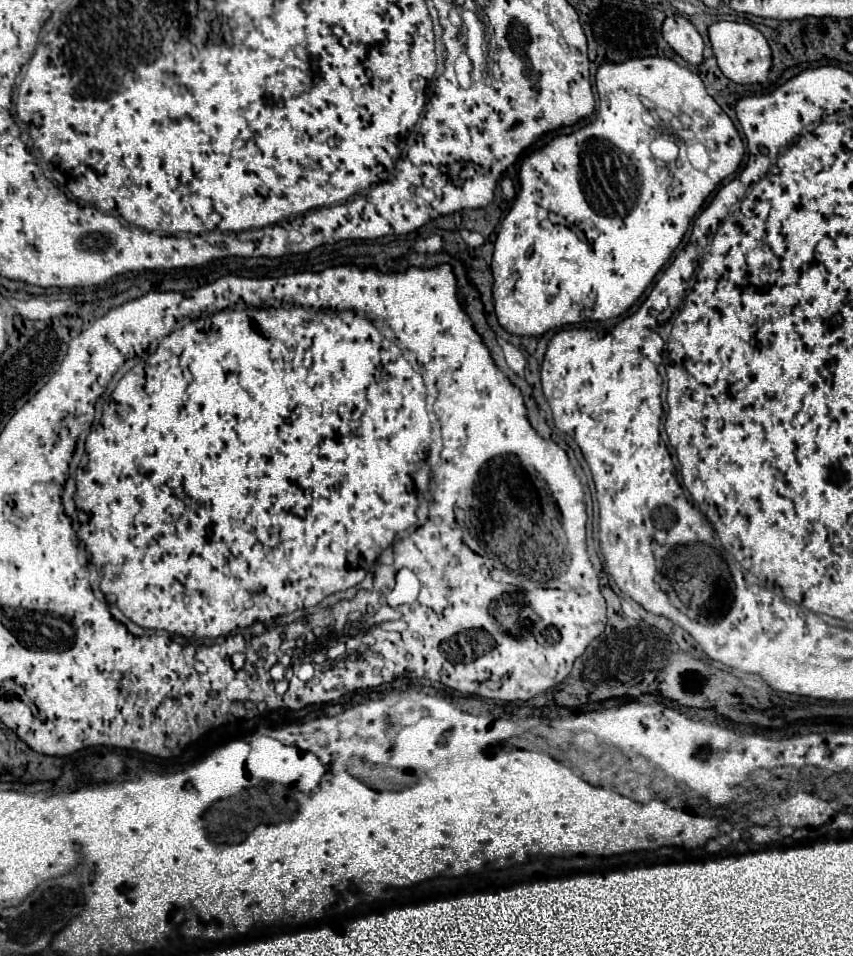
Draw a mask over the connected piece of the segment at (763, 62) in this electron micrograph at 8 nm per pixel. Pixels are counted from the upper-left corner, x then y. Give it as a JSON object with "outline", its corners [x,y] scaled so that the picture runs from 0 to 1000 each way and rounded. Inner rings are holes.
{"outline":[[[844,21],[830,29],[830,38],[832,38],[835,50],[837,50],[842,69],[851,82],[856,82],[863,88],[886,88],[886,86],[896,86],[900,82],[900,75],[905,69],[905,56],[903,56],[900,44],[891,31],[886,31],[879,25]]]}

